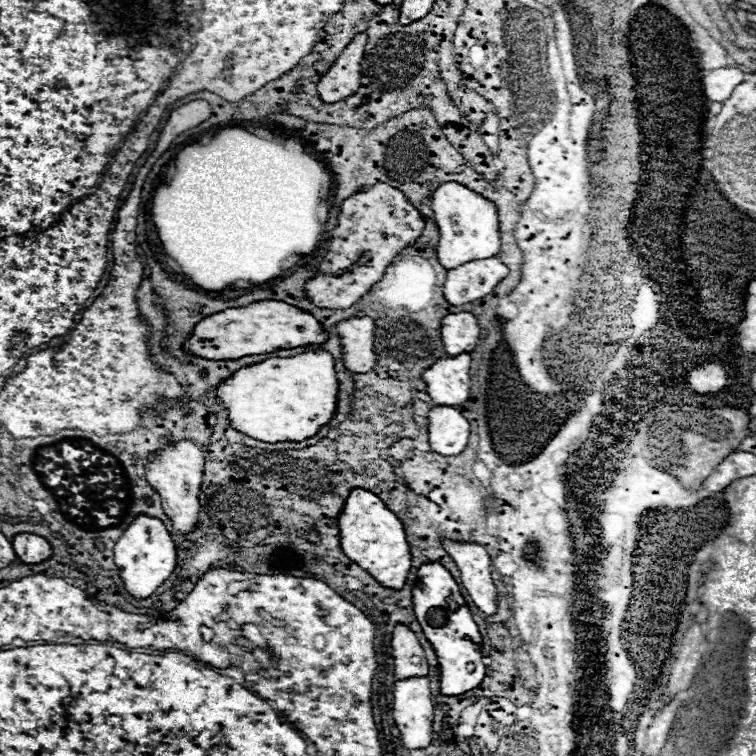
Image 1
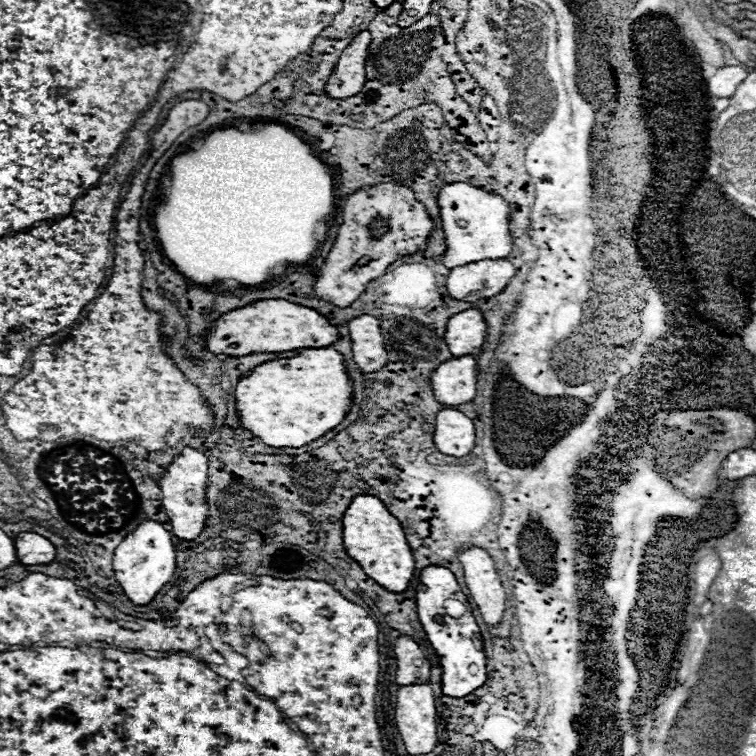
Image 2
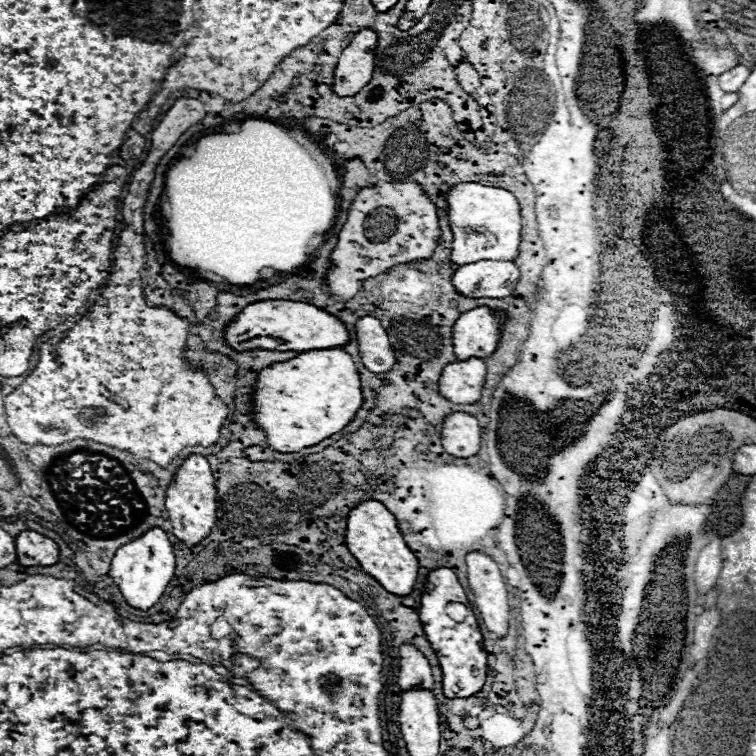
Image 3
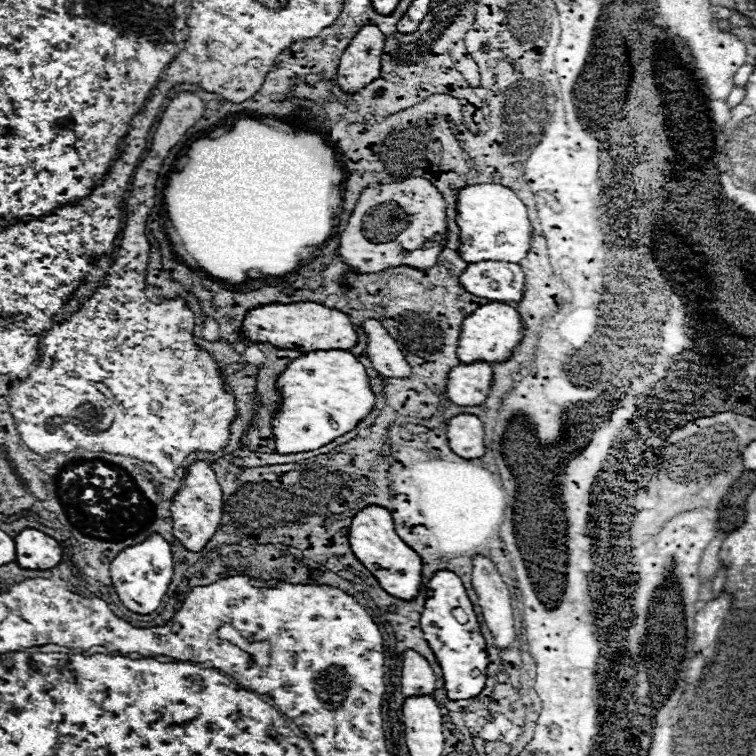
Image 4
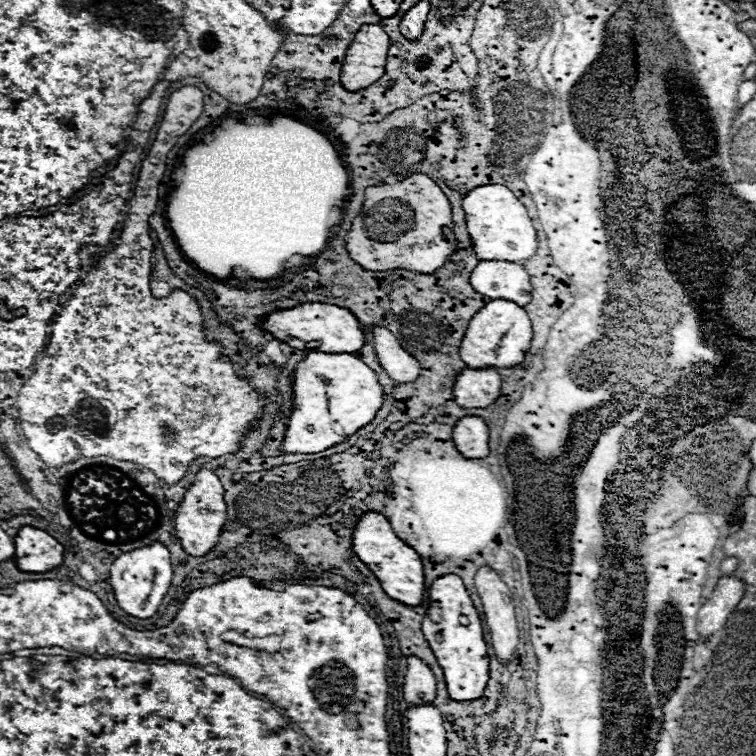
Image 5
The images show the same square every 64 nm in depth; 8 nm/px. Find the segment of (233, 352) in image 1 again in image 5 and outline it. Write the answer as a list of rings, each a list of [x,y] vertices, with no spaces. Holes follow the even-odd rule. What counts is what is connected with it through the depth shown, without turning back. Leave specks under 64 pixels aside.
[[[304,302],[300,306],[288,308],[288,310],[274,310],[264,316],[264,322],[260,324],[260,330],[264,334],[272,334],[276,340],[290,344],[292,348],[304,350],[304,352],[356,352],[364,344],[364,334],[360,330],[358,320],[352,316],[350,310],[332,306],[332,304],[320,304],[320,302]]]

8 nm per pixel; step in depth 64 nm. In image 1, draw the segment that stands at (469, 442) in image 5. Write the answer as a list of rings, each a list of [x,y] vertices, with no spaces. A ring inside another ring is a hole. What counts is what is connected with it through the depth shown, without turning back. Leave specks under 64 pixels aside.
[[[434,406],[428,414],[430,448],[442,456],[460,454],[470,436],[468,420],[452,406]]]

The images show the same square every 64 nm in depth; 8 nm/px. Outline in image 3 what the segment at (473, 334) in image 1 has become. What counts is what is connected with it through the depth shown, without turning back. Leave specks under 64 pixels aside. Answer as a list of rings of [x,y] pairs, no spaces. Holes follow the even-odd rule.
[[[480,306],[480,308],[474,308],[474,310],[468,310],[468,312],[462,312],[460,318],[454,322],[452,326],[452,346],[454,346],[454,354],[458,360],[464,360],[464,358],[472,358],[472,356],[478,356],[478,358],[486,358],[494,352],[496,344],[498,344],[498,320],[494,316],[492,310],[488,310],[486,306]]]

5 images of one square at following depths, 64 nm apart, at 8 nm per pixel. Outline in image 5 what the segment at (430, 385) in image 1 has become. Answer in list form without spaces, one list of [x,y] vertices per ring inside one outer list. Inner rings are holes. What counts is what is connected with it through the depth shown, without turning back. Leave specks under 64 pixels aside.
[[[466,368],[456,376],[452,394],[462,408],[486,408],[500,396],[500,376],[496,368]]]

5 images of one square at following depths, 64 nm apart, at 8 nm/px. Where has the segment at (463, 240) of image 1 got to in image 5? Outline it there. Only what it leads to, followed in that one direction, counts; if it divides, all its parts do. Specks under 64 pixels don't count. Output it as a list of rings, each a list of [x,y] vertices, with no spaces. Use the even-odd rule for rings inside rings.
[[[502,184],[476,186],[462,198],[462,208],[466,214],[466,230],[472,240],[470,248],[478,260],[506,260],[524,262],[536,252],[536,230],[528,216],[524,204],[514,196],[514,192]]]

